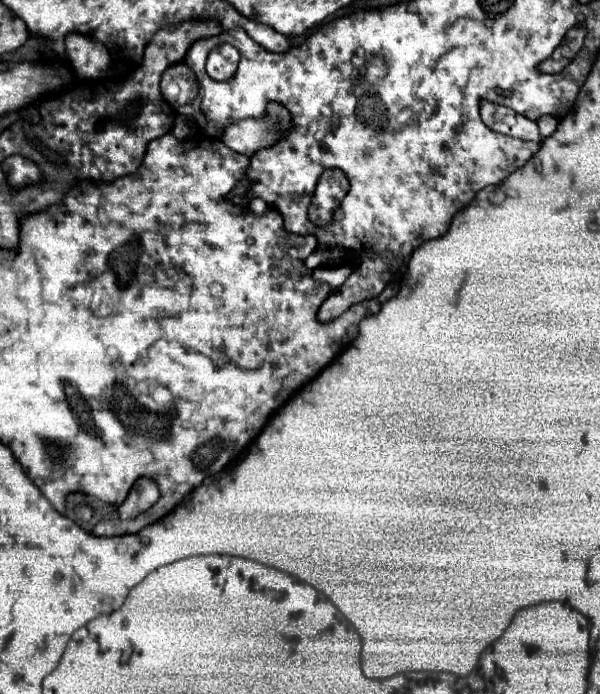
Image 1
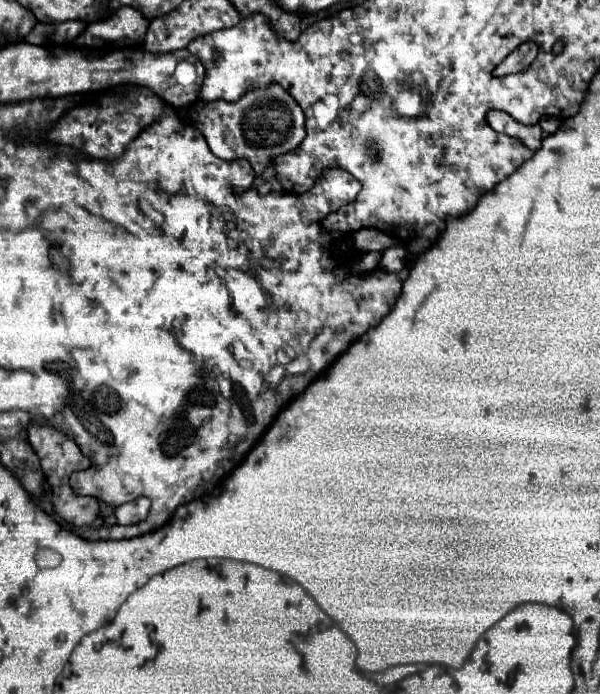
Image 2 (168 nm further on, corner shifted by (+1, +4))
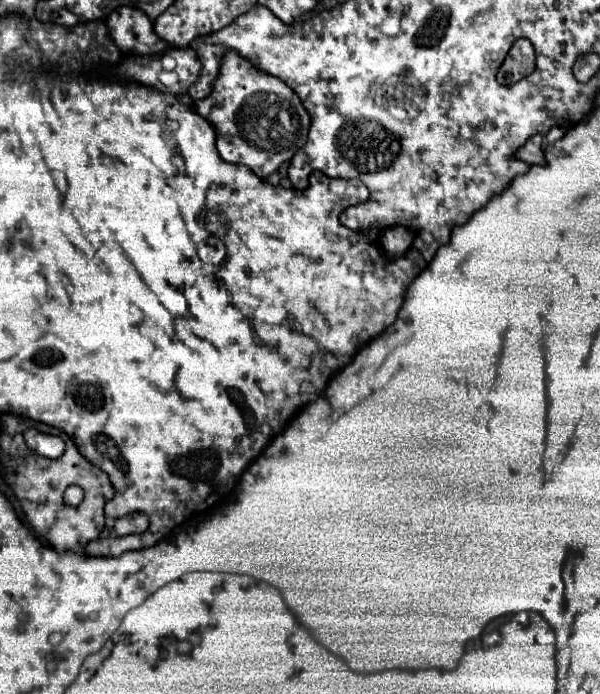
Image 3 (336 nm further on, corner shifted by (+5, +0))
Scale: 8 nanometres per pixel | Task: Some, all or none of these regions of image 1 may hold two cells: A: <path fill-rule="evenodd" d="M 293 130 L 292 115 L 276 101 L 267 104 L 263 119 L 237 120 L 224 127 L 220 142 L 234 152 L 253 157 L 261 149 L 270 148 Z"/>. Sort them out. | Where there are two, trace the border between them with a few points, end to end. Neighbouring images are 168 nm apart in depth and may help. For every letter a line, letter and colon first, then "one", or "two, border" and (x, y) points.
A: one

